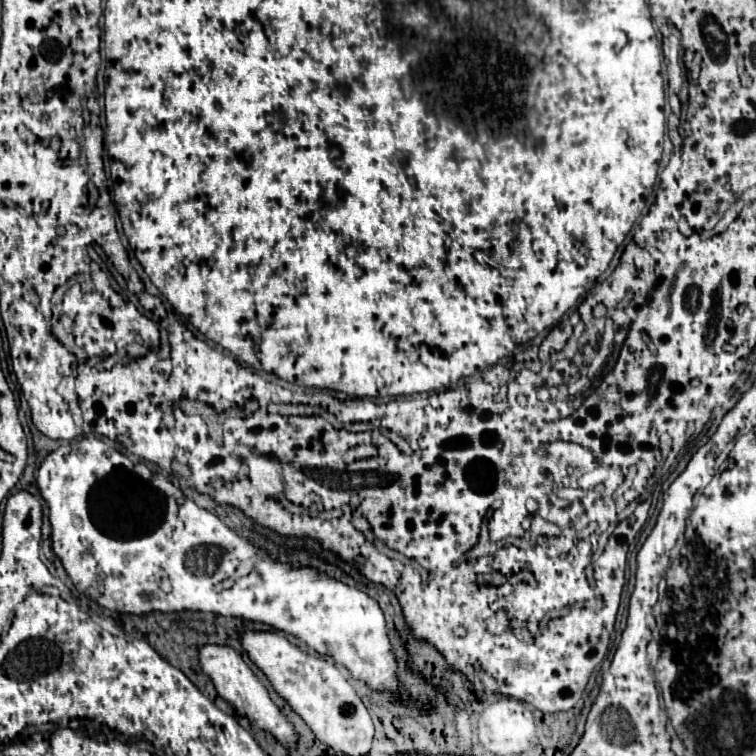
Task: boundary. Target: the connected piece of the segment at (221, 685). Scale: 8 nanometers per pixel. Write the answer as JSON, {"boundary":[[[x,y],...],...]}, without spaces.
{"boundary":[[[204,645],[200,649],[200,665],[202,671],[212,679],[212,683],[216,685],[216,691],[222,699],[226,699],[228,703],[232,703],[242,715],[246,715],[252,723],[252,727],[256,729],[264,729],[268,733],[272,733],[282,745],[290,747],[296,743],[298,735],[294,731],[294,727],[282,717],[280,709],[272,703],[266,687],[254,677],[254,673],[250,671],[250,667],[246,665],[244,657],[238,655],[234,649],[230,647],[218,647],[218,645]]]}

